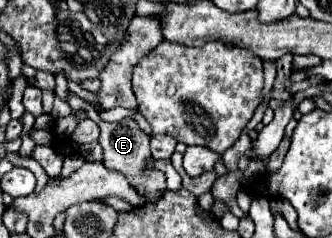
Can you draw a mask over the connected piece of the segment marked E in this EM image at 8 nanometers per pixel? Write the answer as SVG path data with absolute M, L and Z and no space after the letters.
M120 120L120 122L100 122L100 138L98 144L102 146L102 164L110 170L118 170L120 174L126 174L130 178L132 186L138 186L146 198L150 198L148 204L158 202L166 192L166 176L154 166L148 166L146 160L150 158L150 136L144 134L134 120Z

